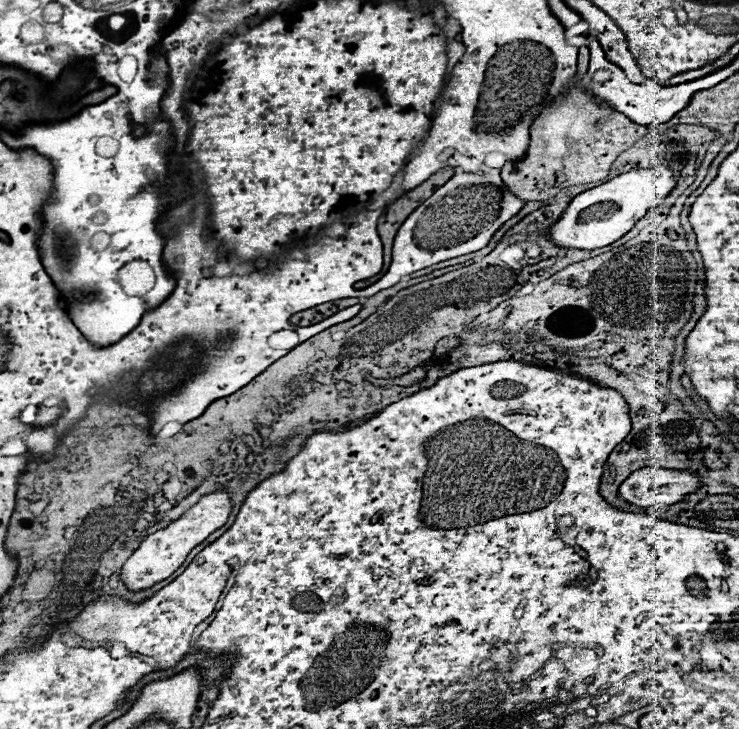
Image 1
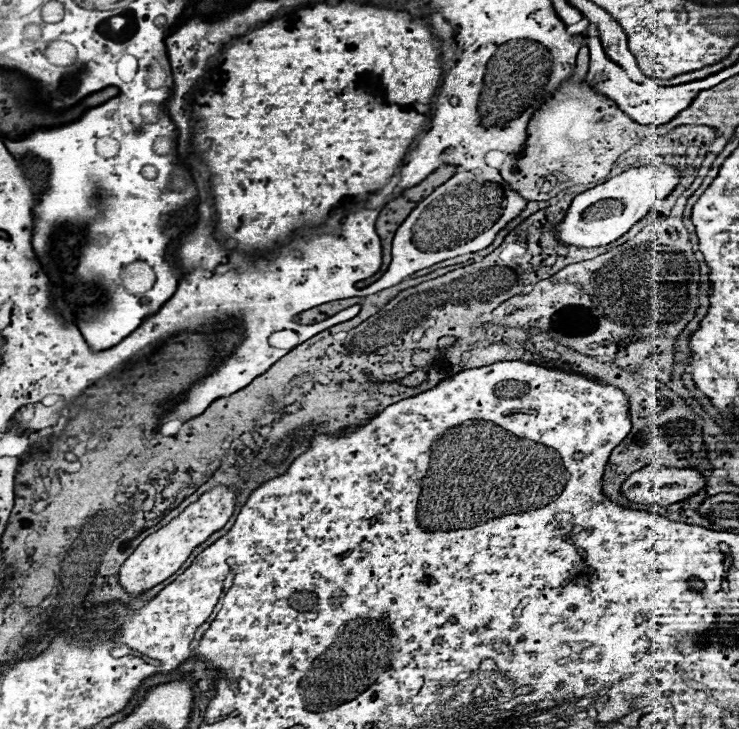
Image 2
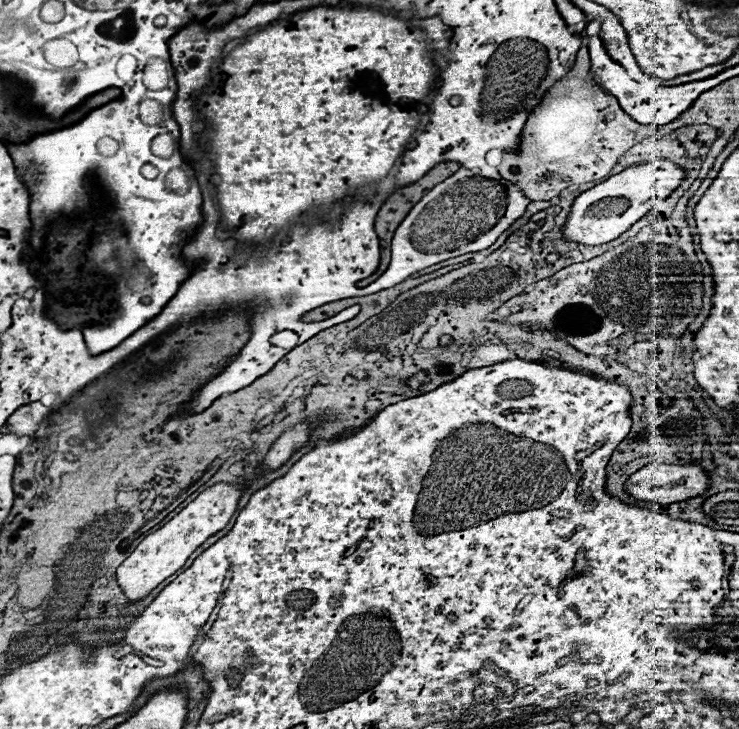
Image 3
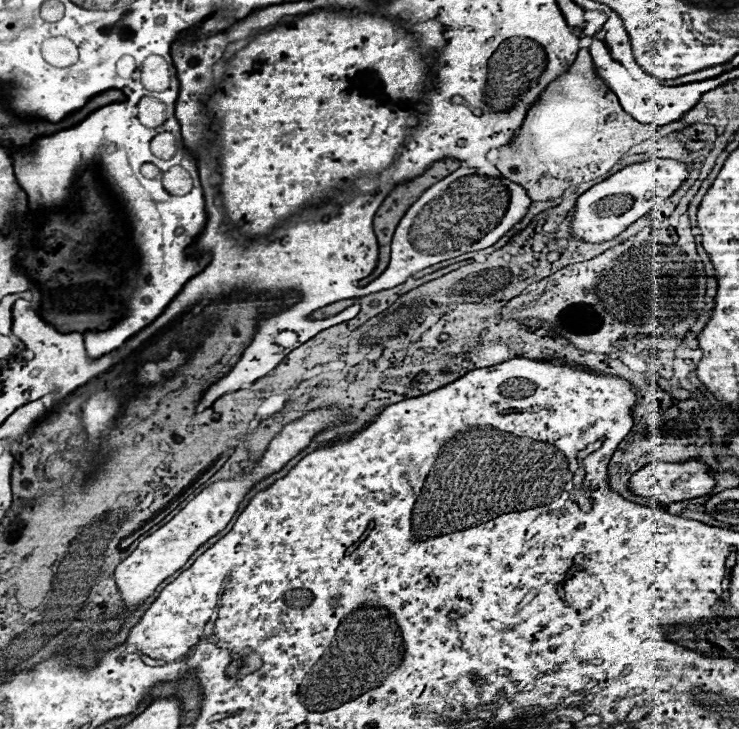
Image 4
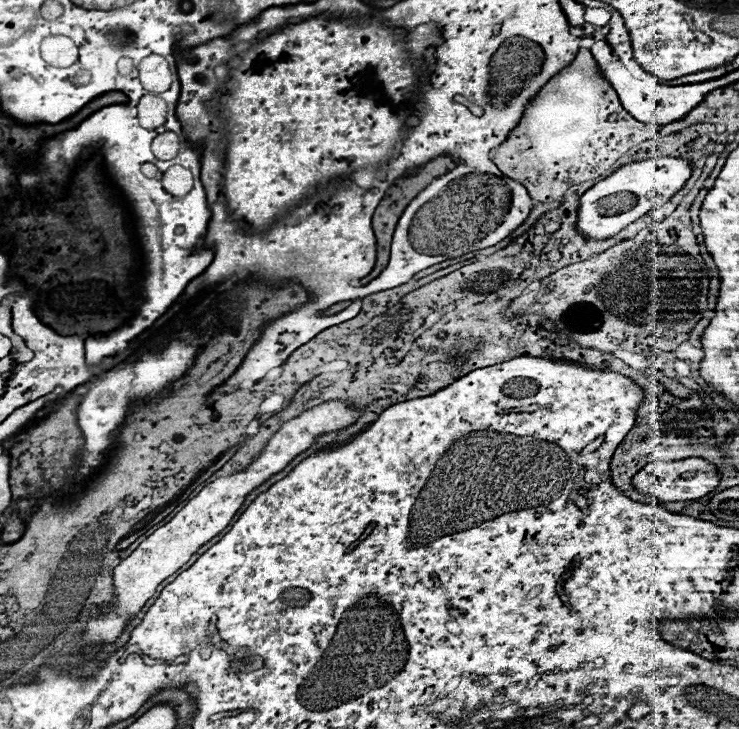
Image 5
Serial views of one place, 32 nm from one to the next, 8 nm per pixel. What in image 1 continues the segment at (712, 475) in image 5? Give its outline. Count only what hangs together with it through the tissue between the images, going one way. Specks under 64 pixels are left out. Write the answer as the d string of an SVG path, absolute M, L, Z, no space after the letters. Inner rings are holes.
M646 466L626 478L620 486L620 498L636 506L664 507L682 502L702 486L696 472Z

